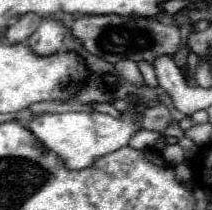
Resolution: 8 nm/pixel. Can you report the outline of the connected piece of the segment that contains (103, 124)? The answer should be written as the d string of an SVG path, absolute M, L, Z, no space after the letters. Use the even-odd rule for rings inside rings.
M97 112L39 114L27 124L27 128L33 132L37 142L45 148L45 152L53 152L69 170L85 170L93 166L99 158L127 146L129 138L139 130L135 116L123 114L123 118L117 120L109 114L97 114Z

